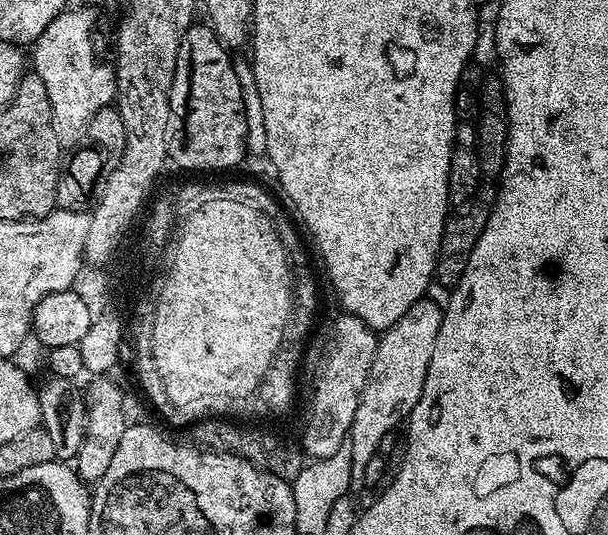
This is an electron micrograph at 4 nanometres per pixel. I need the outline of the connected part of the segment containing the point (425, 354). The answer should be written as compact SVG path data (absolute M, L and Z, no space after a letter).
M429 297L421 298L396 324L381 331L376 356L372 360L372 368L368 380L364 384L364 392L360 396L360 404L356 404L356 416L352 416L352 428L348 439L350 463L352 464L351 483L364 483L364 468L368 468L368 460L383 449L382 441L407 421L416 408L420 396L424 392L424 380L428 376L428 364L432 360L432 348L436 348L436 336L440 332L443 307L430 302Z

